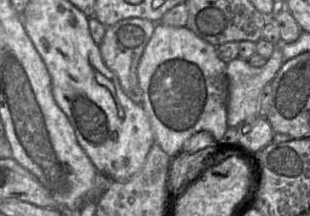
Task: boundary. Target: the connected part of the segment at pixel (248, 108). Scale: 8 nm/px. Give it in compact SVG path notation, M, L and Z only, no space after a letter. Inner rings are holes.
M282 43L274 45L273 54L262 67L253 67L239 57L227 63L229 127L237 128L245 120L258 116L259 96L282 64Z

